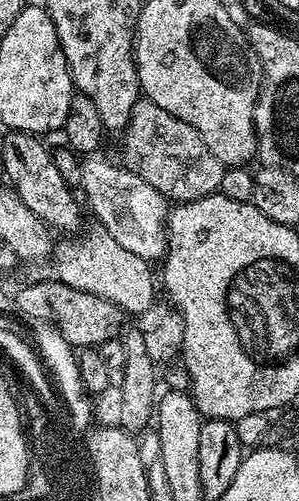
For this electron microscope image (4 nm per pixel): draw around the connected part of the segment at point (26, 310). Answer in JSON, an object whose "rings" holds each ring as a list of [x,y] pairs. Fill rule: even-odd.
{"rings":[[[56,280],[48,281],[29,282],[21,291],[16,291],[18,315],[34,318],[37,324],[52,324],[74,348],[100,348],[103,343],[114,341],[122,333],[127,315],[116,302]]]}

